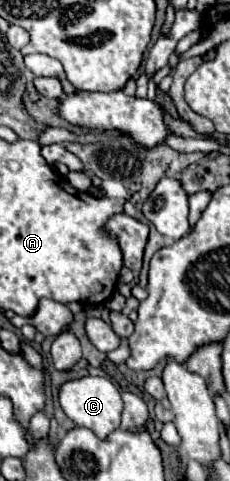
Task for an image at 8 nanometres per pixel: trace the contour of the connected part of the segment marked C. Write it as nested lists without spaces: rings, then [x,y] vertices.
[[[83,377],[77,381],[67,381],[61,387],[59,393],[59,403],[69,419],[73,419],[79,427],[91,429],[99,439],[107,439],[109,433],[119,429],[121,425],[121,411],[123,411],[123,401],[119,389],[105,377]]]

